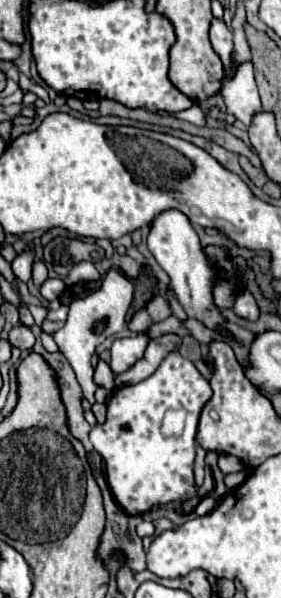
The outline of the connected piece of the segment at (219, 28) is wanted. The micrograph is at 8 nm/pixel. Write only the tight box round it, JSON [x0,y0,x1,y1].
[209,20,233,76]

